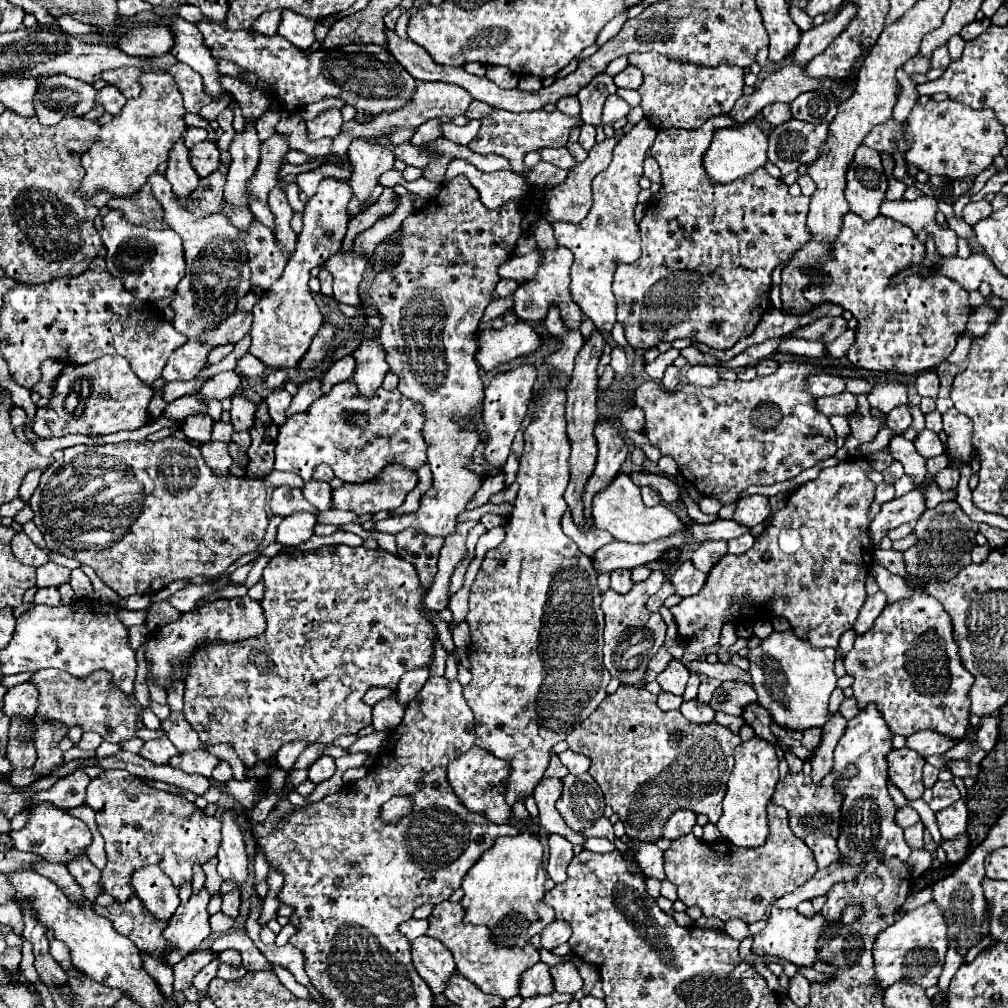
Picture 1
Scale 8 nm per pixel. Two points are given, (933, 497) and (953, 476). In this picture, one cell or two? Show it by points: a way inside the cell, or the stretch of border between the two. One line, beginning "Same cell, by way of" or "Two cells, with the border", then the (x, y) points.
Two cells, with the border (934, 480), (936, 486), (939, 487), (941, 491), (947, 492), (956, 490)

